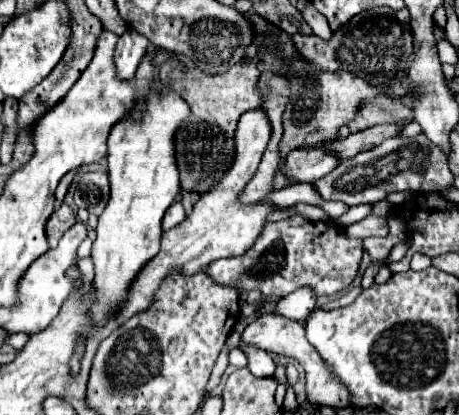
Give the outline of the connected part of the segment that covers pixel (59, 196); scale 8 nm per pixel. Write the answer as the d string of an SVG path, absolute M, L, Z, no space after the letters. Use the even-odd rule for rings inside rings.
M72 170L70 174L66 174L66 176L62 178L62 182L58 184L58 188L56 188L56 206L54 206L54 208L60 208L60 204L62 204L62 200L64 200L64 194L66 194L66 190L68 190L68 186L70 186L70 182L72 182L74 176L76 176L76 170Z

